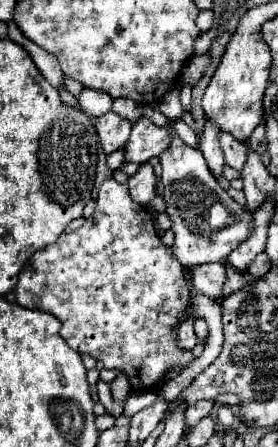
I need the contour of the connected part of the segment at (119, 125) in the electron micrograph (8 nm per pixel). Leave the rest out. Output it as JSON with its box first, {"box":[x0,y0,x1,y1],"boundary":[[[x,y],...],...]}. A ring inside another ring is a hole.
{"box":[95,111,131,155],"boundary":[[[113,111],[97,117],[95,129],[97,129],[97,135],[103,145],[105,155],[111,155],[111,153],[123,149],[125,143],[129,141],[129,135],[131,135],[131,123],[121,119]]]}

